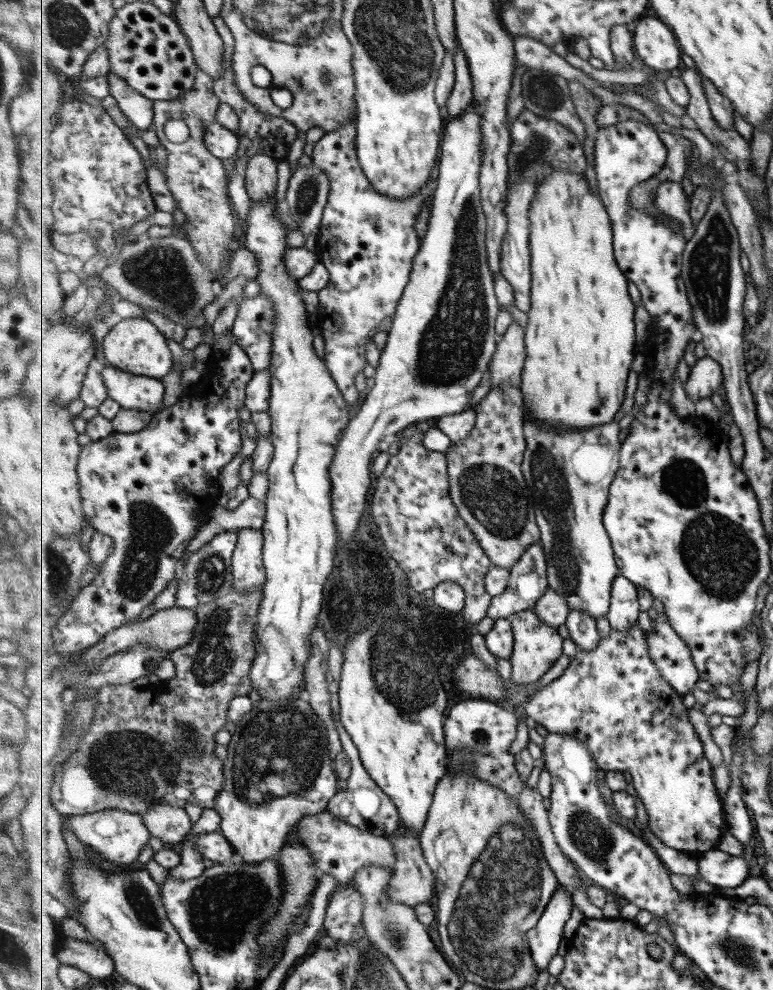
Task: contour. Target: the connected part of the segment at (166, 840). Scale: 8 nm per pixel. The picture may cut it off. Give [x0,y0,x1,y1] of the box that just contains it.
[139,802,194,847]

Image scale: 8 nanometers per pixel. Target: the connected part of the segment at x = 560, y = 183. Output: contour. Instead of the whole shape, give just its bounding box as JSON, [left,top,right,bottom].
[522,170,637,429]

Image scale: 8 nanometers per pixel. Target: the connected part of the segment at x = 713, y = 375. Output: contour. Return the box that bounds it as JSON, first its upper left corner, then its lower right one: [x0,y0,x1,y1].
[685,356,724,404]

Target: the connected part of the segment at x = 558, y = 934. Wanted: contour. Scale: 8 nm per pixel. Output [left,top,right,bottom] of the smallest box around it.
[525,884,574,972]

